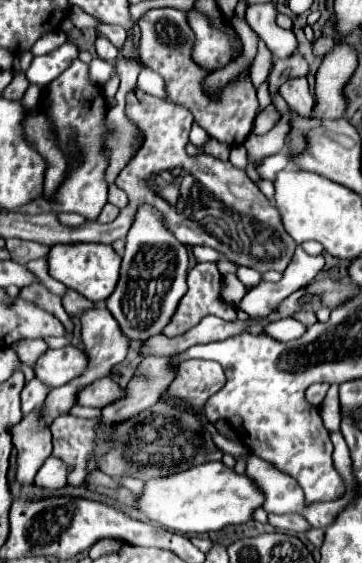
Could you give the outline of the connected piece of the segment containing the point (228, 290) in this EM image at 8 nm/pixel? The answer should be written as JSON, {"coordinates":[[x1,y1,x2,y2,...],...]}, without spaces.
{"coordinates":[[231,273,223,275,221,279,221,301,229,307,237,307,245,295,245,285]]}

